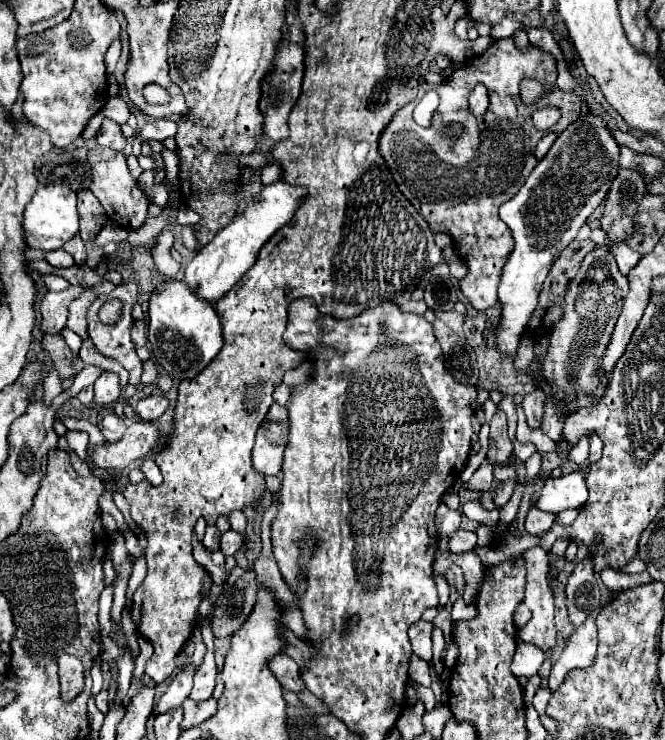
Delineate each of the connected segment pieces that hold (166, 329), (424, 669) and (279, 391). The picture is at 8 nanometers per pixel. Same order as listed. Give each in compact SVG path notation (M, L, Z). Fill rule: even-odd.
M181 280L163 282L149 300L149 344L153 358L177 380L195 378L223 346L221 322L213 304L199 300Z
M415 654L409 664L409 678L421 686L431 686L431 666L425 660L419 660Z
M281 384L281 386L277 386L277 388L275 388L275 392L273 392L273 400L275 400L275 402L279 402L281 406L285 406L285 404L287 404L287 400L291 398L291 392L293 392L293 388L291 388L291 386Z

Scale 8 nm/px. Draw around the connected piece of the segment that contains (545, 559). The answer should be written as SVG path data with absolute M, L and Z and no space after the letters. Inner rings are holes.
M533 546L527 552L523 552L523 560L525 560L525 568L527 568L527 584L525 584L525 600L523 602L533 612L533 618L521 628L519 636L521 636L521 640L525 640L529 644L535 644L547 658L553 658L555 648L557 648L557 628L555 628L555 622L553 622L553 612L555 612L553 594L551 594L549 584L547 584L549 556L541 546Z

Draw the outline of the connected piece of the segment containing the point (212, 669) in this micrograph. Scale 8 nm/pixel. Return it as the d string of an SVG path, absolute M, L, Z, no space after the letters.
M211 648L211 650L207 650L203 664L195 672L195 684L193 684L189 698L197 700L197 702L209 700L213 694L213 688L215 688L215 678L217 678L217 666L215 666L213 648Z

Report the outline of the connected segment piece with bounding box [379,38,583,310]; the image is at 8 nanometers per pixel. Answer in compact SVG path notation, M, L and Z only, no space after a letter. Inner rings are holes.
M505 38L495 40L487 52L473 56L469 64L439 84L441 104L429 128L415 124L413 104L409 104L393 116L379 140L379 152L405 198L429 222L433 232L445 232L453 238L455 250L469 268L469 274L459 280L459 290L475 310L487 310L497 302L499 274L513 250L513 238L499 218L499 206L519 192L535 168L535 146L543 138L543 132L535 130L531 122L537 106L527 106L519 100L519 84L527 78L551 84L551 92L539 102L561 110L561 120L551 128L553 132L563 132L579 118L583 102L575 92L565 92L555 84L555 60L531 44L525 50L517 50L513 40ZM477 84L485 84L489 90L489 108L483 118L475 118L467 106L467 96ZM453 122L463 124L463 132L455 140L443 136L443 128Z

